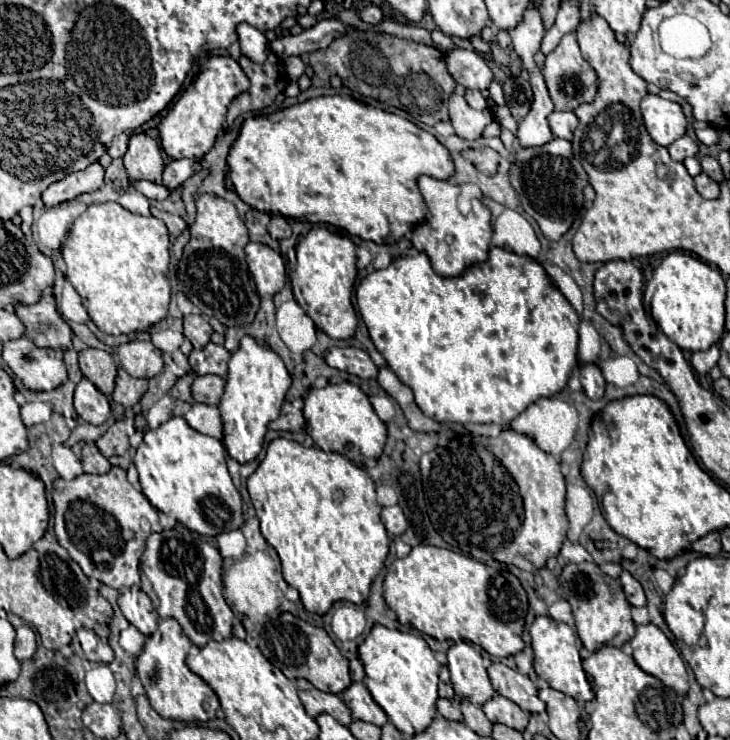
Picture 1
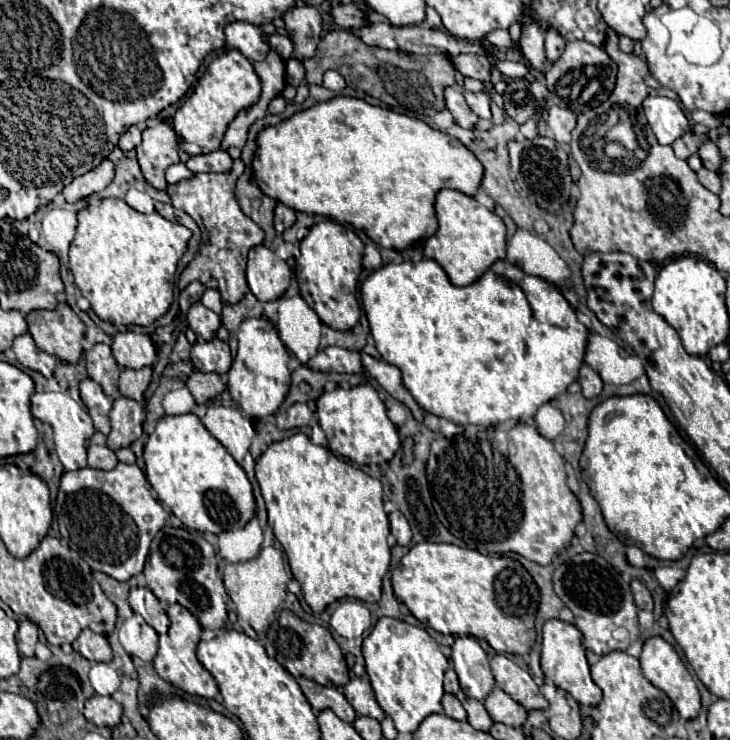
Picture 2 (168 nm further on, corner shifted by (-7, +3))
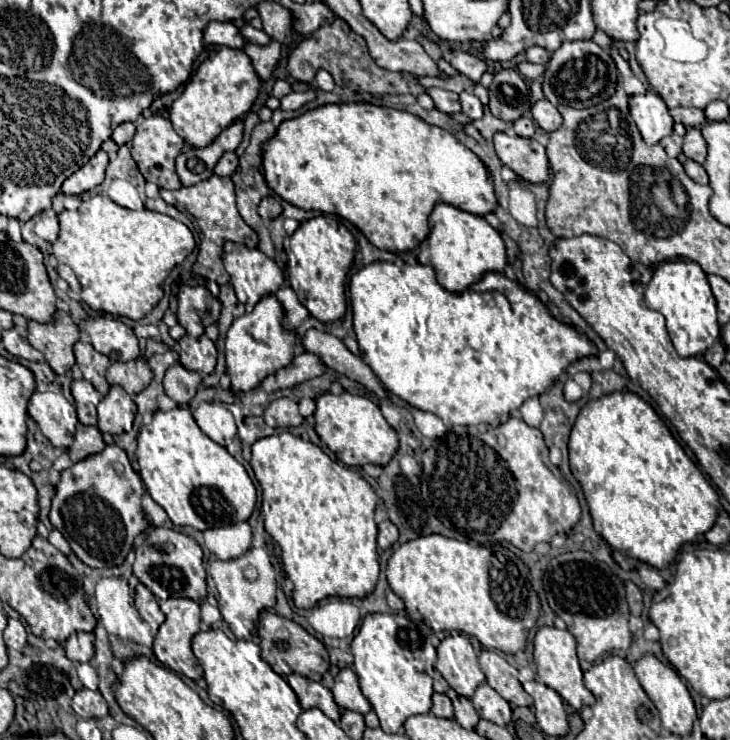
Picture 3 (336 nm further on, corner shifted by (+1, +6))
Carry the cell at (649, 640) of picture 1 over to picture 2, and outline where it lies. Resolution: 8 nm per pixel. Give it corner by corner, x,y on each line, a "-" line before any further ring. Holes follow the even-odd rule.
650,638
644,642
642,654
640,654
640,666
644,676
662,692
668,694
668,698
674,702
680,718
684,720
694,720
700,714
700,692
696,688
696,682
692,680
688,668
682,664
680,656
676,654
676,650
662,638

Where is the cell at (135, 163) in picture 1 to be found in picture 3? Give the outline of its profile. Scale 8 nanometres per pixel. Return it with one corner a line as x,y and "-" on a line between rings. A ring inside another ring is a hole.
150,117
150,119
144,119
136,127
136,135
132,139
130,153
132,153
134,161
138,163
138,169
146,181
152,181
162,189
180,189
182,185
180,185
180,179
174,171
174,159
182,151
182,145
184,145
184,139
172,129
172,123
168,119

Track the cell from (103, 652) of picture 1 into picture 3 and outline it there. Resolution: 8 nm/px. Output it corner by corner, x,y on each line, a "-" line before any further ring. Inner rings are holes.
72,633
66,639
64,649
72,661
86,663
94,657
94,635
92,633

